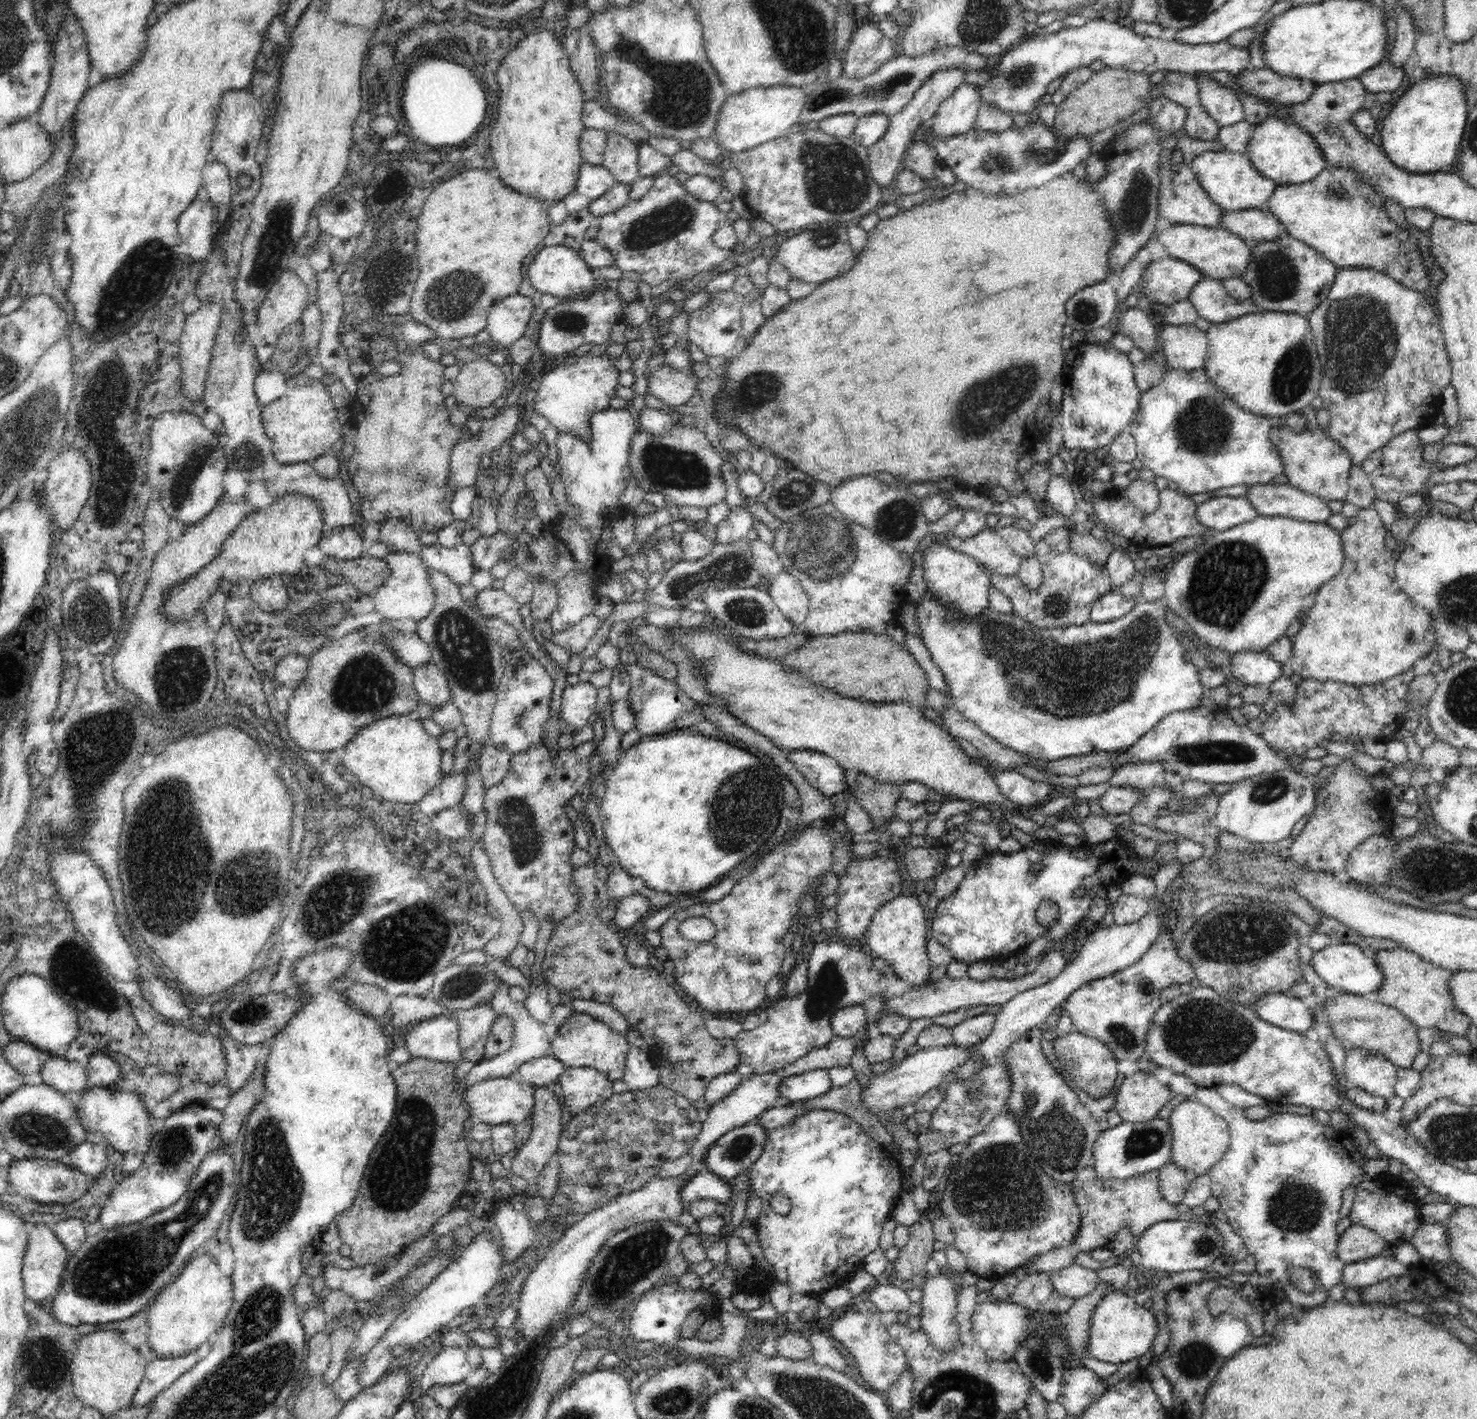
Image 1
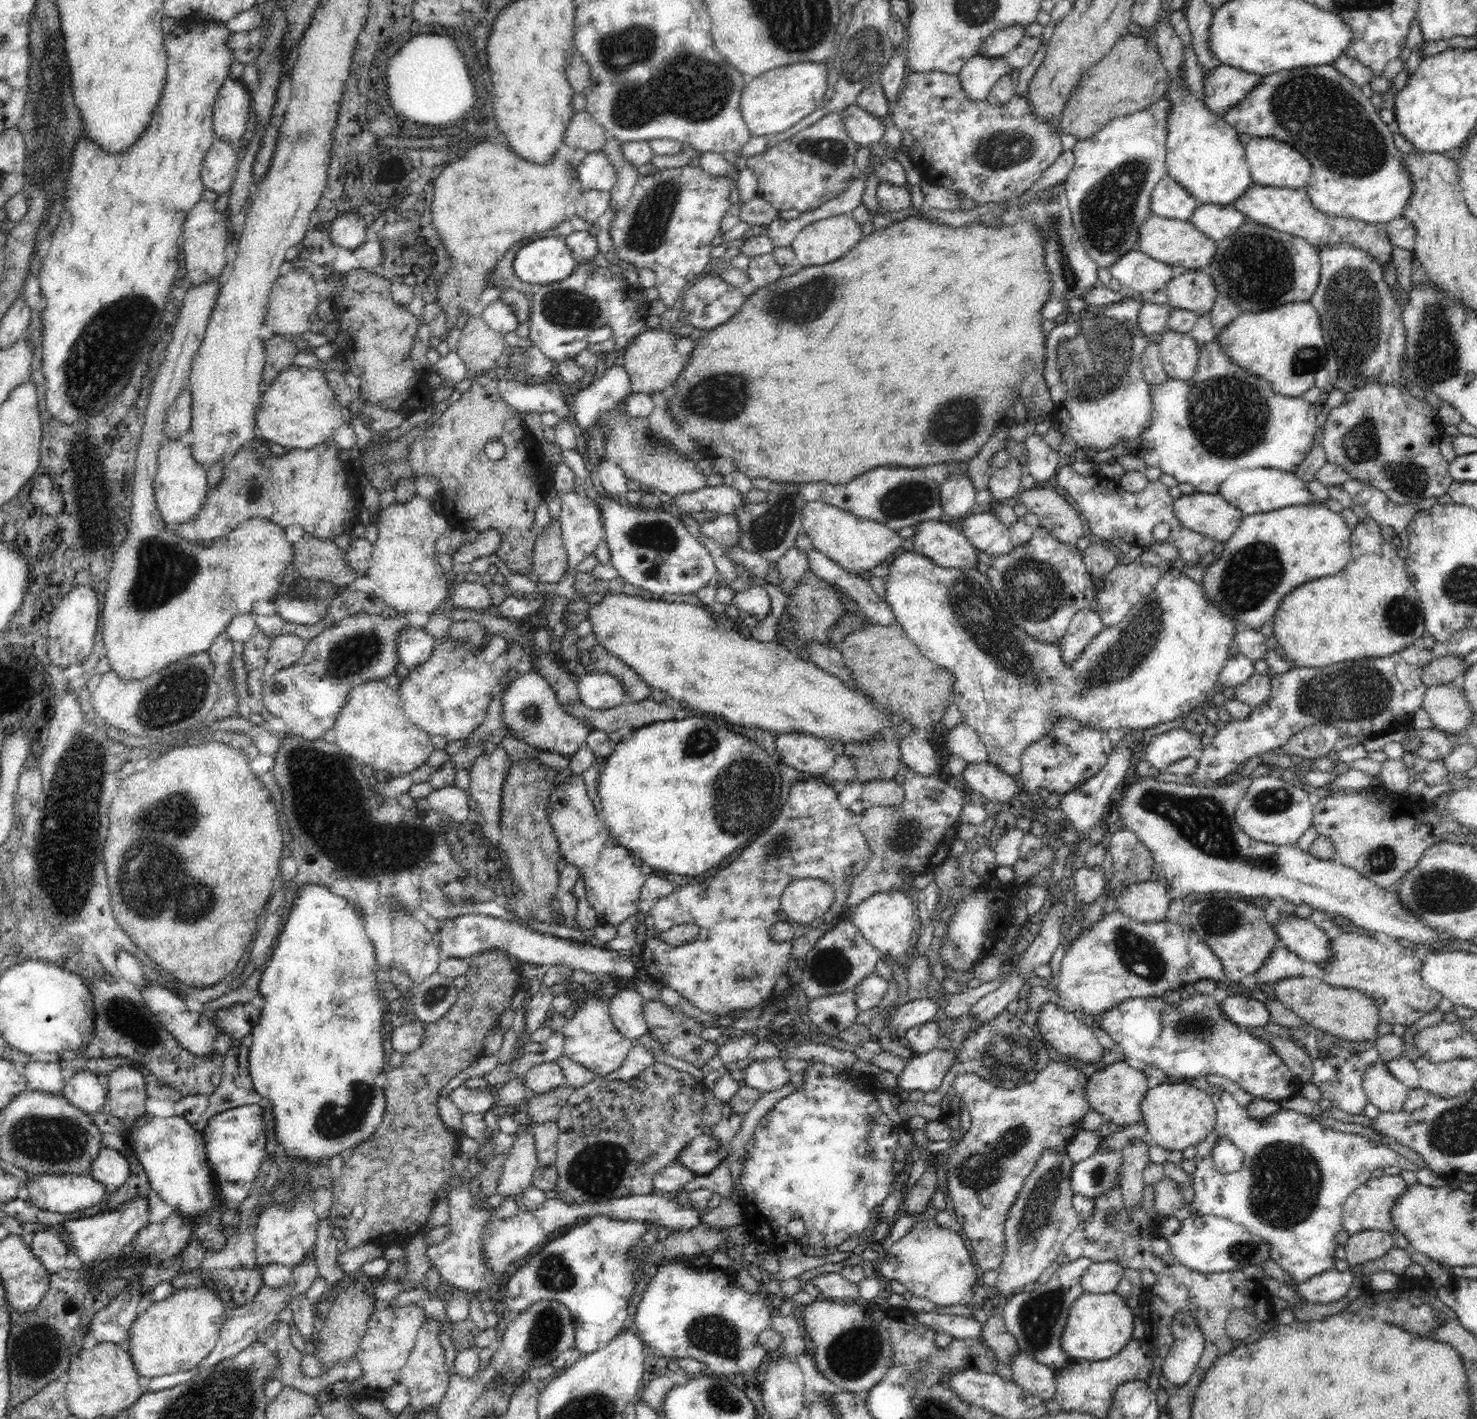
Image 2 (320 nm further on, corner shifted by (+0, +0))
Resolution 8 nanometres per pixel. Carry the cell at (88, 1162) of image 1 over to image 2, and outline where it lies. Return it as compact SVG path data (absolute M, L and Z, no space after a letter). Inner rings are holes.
M104 1146L92 1162L88 1174L103 1184L107 1192L114 1192L128 1180L130 1163L125 1153Z

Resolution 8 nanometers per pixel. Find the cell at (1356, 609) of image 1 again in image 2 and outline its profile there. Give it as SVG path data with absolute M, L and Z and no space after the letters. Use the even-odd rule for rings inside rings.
M1369 516L1351 530L1351 560L1340 572L1334 576L1327 576L1300 585L1300 588L1293 588L1290 594L1284 596L1276 610L1272 624L1274 638L1277 640L1277 646L1280 648L1284 657L1296 667L1325 667L1344 661L1354 661L1361 658L1382 658L1383 656L1392 656L1392 653L1404 650L1409 644L1419 643L1425 631L1425 617L1419 604L1417 590L1412 581L1408 578L1405 568L1405 560L1398 556L1398 548L1391 542L1383 539L1381 527Z

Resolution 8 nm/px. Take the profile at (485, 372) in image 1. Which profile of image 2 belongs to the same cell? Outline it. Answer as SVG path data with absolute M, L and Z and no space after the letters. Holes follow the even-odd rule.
M473 316L461 328L457 354L466 370L473 372L475 377L494 371L498 356L507 347L503 334L490 329L482 316Z

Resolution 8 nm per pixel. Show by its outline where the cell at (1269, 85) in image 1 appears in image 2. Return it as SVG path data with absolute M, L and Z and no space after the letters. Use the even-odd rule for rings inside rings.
M1224 64L1203 74L1203 103L1219 119L1238 104L1260 81L1254 75Z

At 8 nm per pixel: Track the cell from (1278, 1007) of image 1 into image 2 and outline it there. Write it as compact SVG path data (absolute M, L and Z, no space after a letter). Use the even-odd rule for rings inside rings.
M1245 995L1227 996L1220 1003L1224 1017L1244 1028L1266 1028L1270 1013L1262 1002Z

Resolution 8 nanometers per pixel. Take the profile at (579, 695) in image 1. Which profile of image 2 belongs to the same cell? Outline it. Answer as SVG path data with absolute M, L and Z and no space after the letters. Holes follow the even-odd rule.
M594 670L576 678L582 703L594 710L614 708L629 701L620 679L610 673Z

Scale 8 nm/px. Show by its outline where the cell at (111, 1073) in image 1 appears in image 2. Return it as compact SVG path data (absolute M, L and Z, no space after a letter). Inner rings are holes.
M119 1063L108 1074L107 1102L112 1114L132 1125L134 1120L147 1114L145 1102L147 1099L144 1075L135 1065L128 1066Z

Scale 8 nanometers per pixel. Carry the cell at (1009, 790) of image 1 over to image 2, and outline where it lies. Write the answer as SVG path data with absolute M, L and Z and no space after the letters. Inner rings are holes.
M968 763L962 778L966 786L990 802L990 807L1008 802L1018 790L1020 782L1017 776L1008 776L991 763Z

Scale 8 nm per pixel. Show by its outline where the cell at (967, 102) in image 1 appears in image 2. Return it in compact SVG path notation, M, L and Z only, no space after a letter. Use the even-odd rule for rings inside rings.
M977 52L959 71L960 83L970 101L986 99L994 83L1010 71L1006 56L997 57L989 58Z

